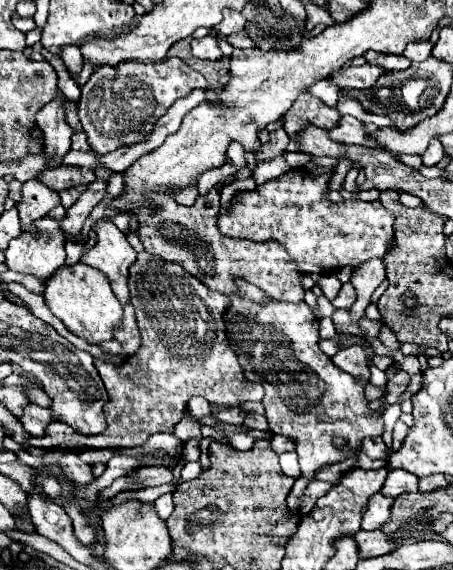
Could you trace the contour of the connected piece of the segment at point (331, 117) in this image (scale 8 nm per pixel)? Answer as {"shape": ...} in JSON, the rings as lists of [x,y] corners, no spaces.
{"shape":[[[304,93],[298,97],[298,101],[292,105],[292,109],[288,109],[288,113],[282,117],[284,121],[284,129],[286,133],[298,143],[300,139],[296,139],[296,135],[306,127],[306,125],[316,125],[320,129],[332,129],[340,123],[340,113],[336,107],[328,107],[322,99]]]}

